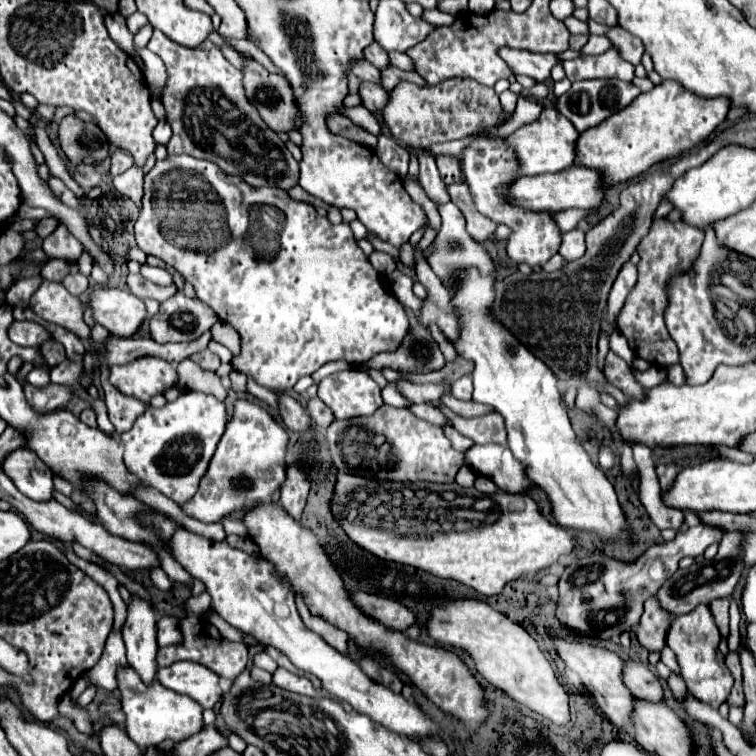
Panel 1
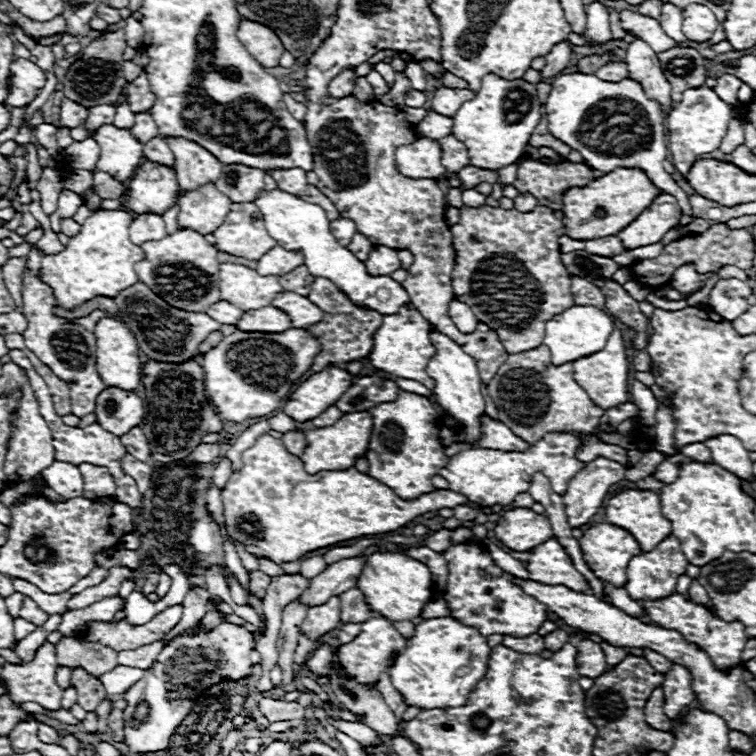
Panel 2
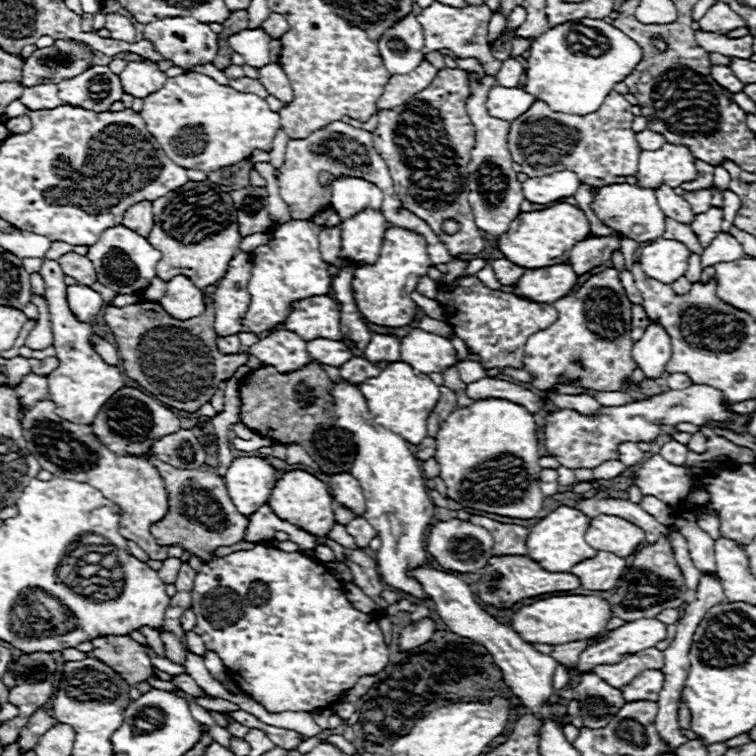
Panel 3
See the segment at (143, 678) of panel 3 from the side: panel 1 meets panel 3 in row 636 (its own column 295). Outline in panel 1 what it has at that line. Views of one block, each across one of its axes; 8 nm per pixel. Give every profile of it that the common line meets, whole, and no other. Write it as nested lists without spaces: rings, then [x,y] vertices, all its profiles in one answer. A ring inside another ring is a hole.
[[[244,60],[242,74],[244,74],[246,96],[250,98],[250,102],[254,102],[254,106],[258,108],[262,120],[274,132],[286,132],[288,134],[290,130],[298,130],[298,126],[302,124],[302,114],[298,110],[298,102],[294,102],[294,92],[292,92],[292,86],[288,84],[288,80],[278,76],[278,74],[270,74],[256,60]]]

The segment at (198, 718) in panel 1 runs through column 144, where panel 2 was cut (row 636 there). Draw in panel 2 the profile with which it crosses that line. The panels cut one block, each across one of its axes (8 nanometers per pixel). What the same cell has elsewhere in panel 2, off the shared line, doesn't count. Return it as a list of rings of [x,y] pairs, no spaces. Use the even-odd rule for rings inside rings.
[[[674,592],[668,598],[656,600],[656,602],[640,602],[646,610],[646,614],[652,618],[654,624],[658,626],[666,626],[670,630],[678,630],[688,642],[694,642],[698,646],[702,646],[702,650],[706,654],[710,654],[710,658],[714,660],[714,666],[718,666],[718,670],[728,670],[730,666],[740,664],[740,654],[744,650],[744,644],[748,642],[748,636],[744,632],[742,622],[732,620],[726,622],[722,618],[718,618],[712,610],[708,610],[702,604],[696,604],[690,598],[684,598],[682,594]]]

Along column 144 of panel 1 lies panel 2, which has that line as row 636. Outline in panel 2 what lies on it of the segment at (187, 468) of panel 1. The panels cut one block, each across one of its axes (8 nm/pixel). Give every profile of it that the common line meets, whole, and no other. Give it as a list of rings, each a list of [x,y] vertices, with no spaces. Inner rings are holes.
[[[430,618],[424,620],[414,628],[414,634],[406,640],[406,650],[396,658],[390,676],[394,688],[402,694],[406,706],[416,706],[420,710],[432,710],[432,708],[454,708],[462,706],[470,692],[476,688],[478,680],[484,678],[488,658],[490,658],[490,646],[486,642],[486,636],[482,636],[474,626],[464,626],[456,618]]]

